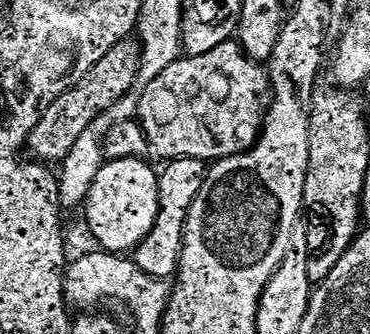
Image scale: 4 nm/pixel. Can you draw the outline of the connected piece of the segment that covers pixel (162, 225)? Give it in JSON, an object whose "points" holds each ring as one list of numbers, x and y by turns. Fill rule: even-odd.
{"points":[[176,158,170,163,170,166,171,174,160,173,158,175,161,209,155,226,149,232,147,239,136,246,133,251,133,261,137,269,151,278,160,280,170,279,179,269,179,254,183,250,185,229,184,211,188,209,189,199,192,195,204,189,204,163,188,158]]}

